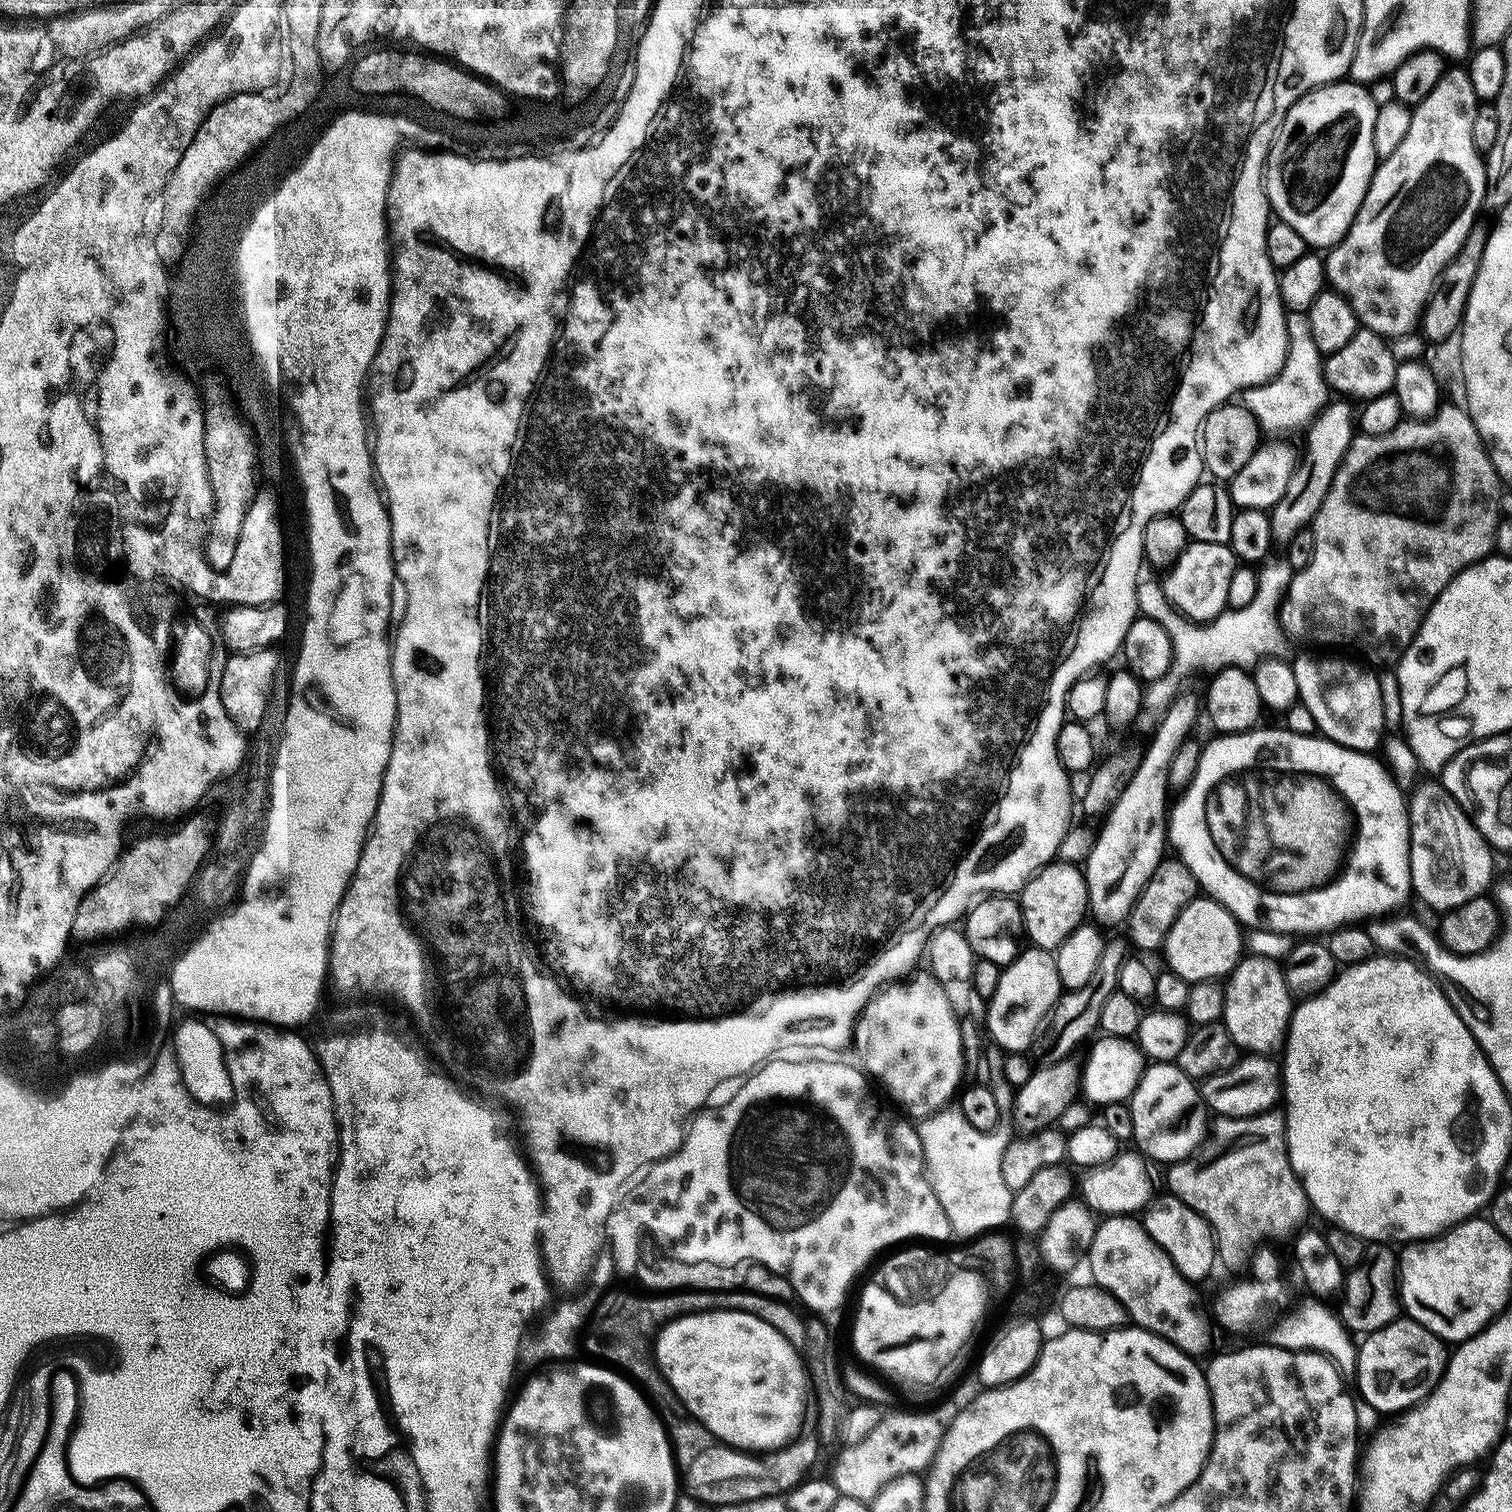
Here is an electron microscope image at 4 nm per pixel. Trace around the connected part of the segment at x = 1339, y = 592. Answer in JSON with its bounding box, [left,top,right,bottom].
[1279,402,1502,666]

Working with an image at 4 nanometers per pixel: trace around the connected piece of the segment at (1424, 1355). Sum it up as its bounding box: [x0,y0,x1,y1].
[1355,1318,1449,1414]

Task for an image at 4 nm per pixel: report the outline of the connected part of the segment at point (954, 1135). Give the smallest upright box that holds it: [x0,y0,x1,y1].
[918,1110,1014,1238]

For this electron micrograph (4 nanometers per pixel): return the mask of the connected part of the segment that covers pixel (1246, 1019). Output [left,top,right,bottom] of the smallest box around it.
[1222,954,1294,1054]

